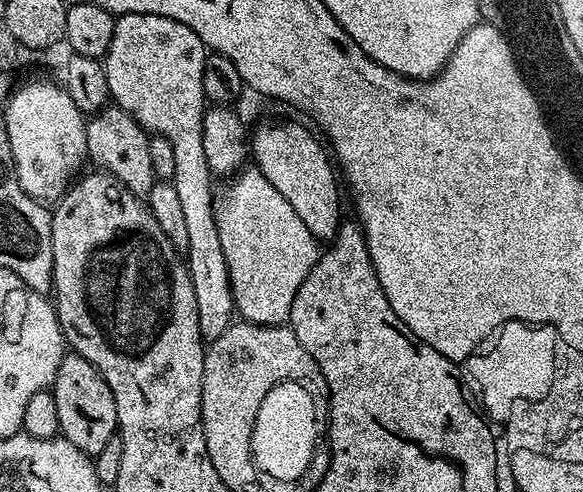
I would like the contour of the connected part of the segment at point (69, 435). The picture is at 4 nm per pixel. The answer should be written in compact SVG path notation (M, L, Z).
M70 351L62 358L56 371L56 379L52 386L56 399L56 419L58 431L65 437L69 445L74 445L80 453L93 459L97 453L109 450L110 440L115 440L118 432L118 416L116 415L116 399L112 399L112 391L108 383L80 354Z

